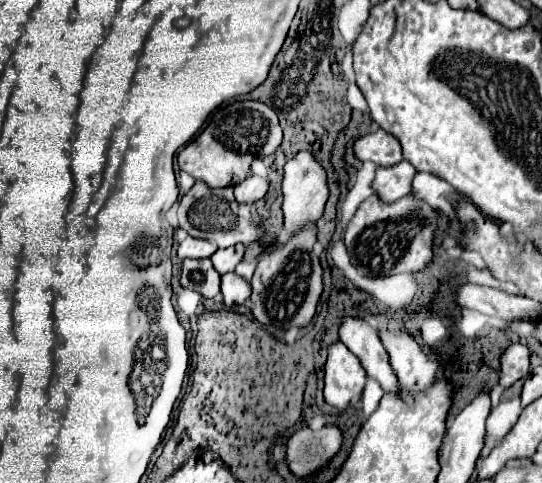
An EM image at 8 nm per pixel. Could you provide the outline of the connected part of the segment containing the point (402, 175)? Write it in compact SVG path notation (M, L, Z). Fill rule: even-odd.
M407 160L399 162L391 168L377 168L373 186L375 186L379 198L383 202L391 202L391 200L397 200L397 198L409 194L415 172L417 170Z

